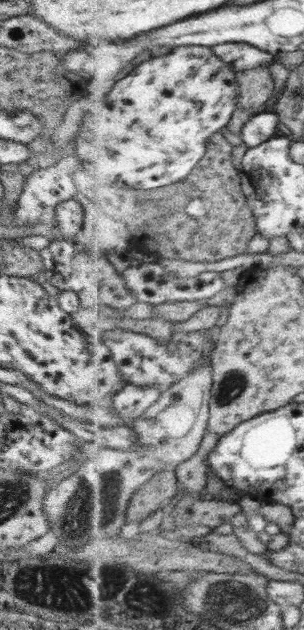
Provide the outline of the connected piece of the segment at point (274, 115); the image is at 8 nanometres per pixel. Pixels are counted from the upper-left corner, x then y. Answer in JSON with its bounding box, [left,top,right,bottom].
[241,108,283,148]

